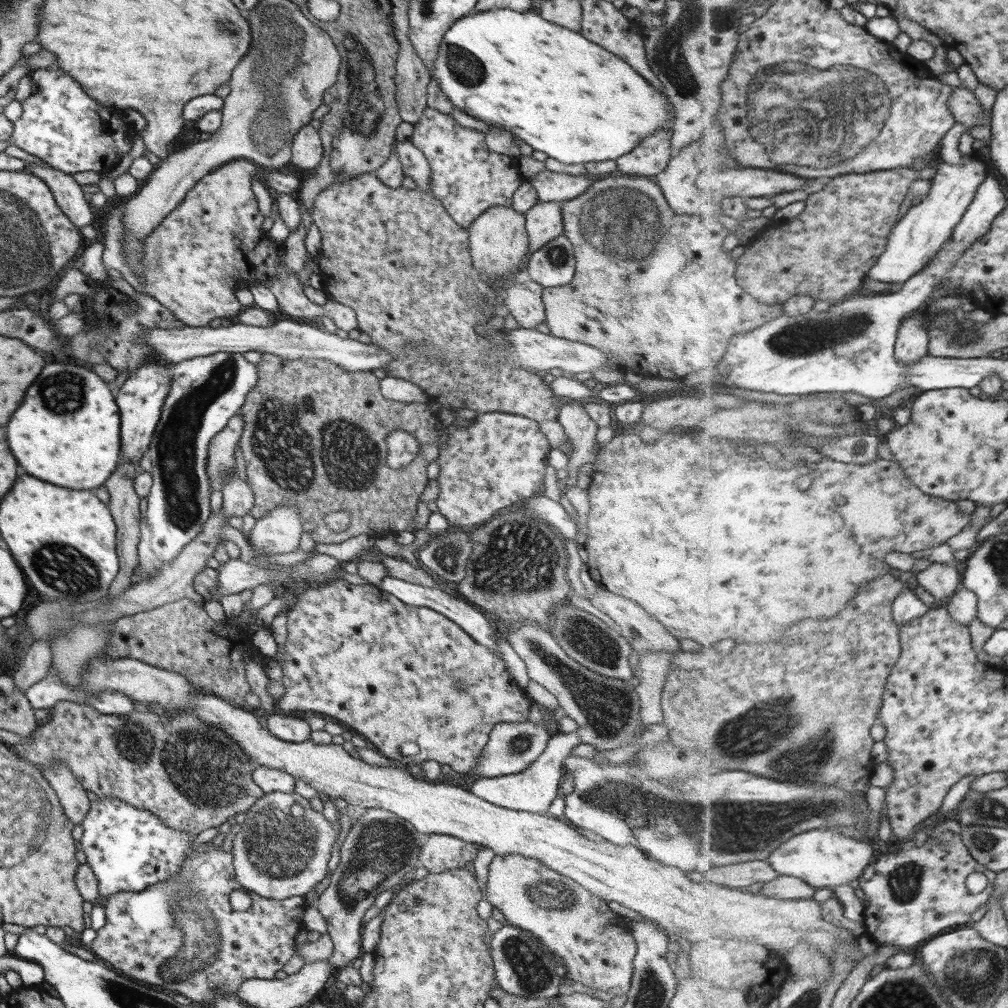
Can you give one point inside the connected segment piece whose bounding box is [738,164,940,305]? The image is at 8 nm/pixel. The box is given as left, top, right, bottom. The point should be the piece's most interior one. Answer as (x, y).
(827, 252)

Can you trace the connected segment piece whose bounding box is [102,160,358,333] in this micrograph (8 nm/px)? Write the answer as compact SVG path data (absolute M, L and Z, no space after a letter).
M247 160L228 161L222 166L213 169L207 176L200 178L193 190L190 190L184 201L178 205L164 221L156 227L152 236L144 240L143 265L145 272L143 278L136 276L127 265L126 254L126 233L123 226L125 205L118 206L110 212L106 220L105 246L103 251L102 264L104 269L118 270L122 277L131 284L138 293L150 295L163 306L170 310L176 319L185 327L209 327L210 322L219 317L232 317L239 314L241 305L234 295L233 286L238 281L246 284L262 283L268 285L276 295L279 309L284 314L291 317L308 318L321 320L324 315L328 315L336 324L338 329L350 330L358 329L355 310L347 305L330 304L329 306L314 304L304 292L298 273L285 272L281 267L282 254L284 254L284 244L278 245L269 236L268 231L262 229L265 217L258 209L257 200L252 191L252 182L259 180L258 166L256 163Z

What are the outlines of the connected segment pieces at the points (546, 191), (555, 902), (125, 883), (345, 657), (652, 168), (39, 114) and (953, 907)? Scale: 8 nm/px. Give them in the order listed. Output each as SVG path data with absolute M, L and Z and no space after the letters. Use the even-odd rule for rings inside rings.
M545 172L536 174L532 184L540 202L568 201L580 196L594 184L595 178L589 175L573 176L558 172Z
M519 854L495 855L489 864L484 895L493 907L504 914L507 924L532 933L556 954L565 980L615 994L618 1002L626 996L633 977L636 941L630 935L629 921L614 913L606 900L592 895L575 880L552 870L540 860Z
M98 797L90 805L91 809L81 822L84 832L78 846L85 852L86 864L98 879L98 902L103 903L111 894L120 891L140 892L179 873L192 846L194 836L190 832L174 830L149 810L118 799Z
M336 576L327 583L314 586L303 586L298 595L296 603L286 609L288 635L284 642L284 665L282 685L284 685L284 696L277 700L277 704L282 710L302 710L302 712L320 712L334 718L340 722L346 722L364 738L368 739L371 747L374 747L382 755L398 761L401 765L422 764L425 760L436 760L442 764L448 764L456 772L469 773L477 765L483 748L488 742L490 732L496 724L514 724L528 721L530 707L534 702L526 690L522 690L510 676L506 664L501 656L494 655L489 648L478 644L467 632L464 632L458 624L447 616L436 612L428 607L412 606L402 602L393 594L386 592L376 585L356 585L351 584L340 576ZM404 742L416 742L420 751L414 756L404 756L400 754L398 748Z
M671 125L663 130L643 138L632 152L620 156L617 161L617 172L637 177L660 175L667 167L673 155L671 146Z
M55 67L33 69L30 77L32 93L20 102L23 112L13 122L13 133L8 140L10 144L68 175L112 171L132 150L134 130L124 122L122 110L101 104L65 70Z
M944 820L922 846L908 840L900 851L880 856L867 868L860 879L861 893L869 900L865 924L881 947L914 948L948 928L970 922L983 906L993 902L999 872L976 860L965 843L964 829L959 820ZM974 872L988 876L988 887L977 894L968 888L968 878Z

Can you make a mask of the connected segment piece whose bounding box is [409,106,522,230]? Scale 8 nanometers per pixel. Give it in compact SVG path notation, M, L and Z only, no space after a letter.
M427 106L414 124L414 132L409 140L424 153L429 162L431 170L428 193L440 200L448 215L460 228L468 230L476 218L482 216L492 206L512 206L513 195L521 186L522 174L519 171L519 163L511 156L490 150L485 142L484 133L462 127L451 115Z

